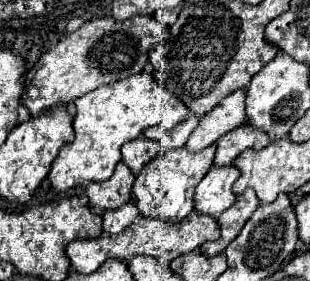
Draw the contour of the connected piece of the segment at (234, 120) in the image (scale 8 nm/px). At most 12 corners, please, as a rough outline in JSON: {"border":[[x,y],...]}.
{"border":[[245,90],[199,120],[185,148],[199,152],[245,122]]}

